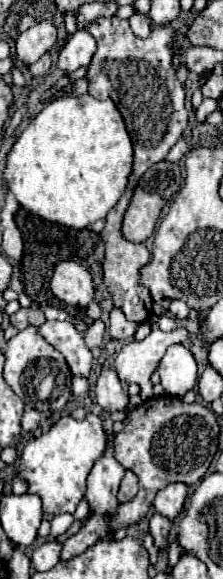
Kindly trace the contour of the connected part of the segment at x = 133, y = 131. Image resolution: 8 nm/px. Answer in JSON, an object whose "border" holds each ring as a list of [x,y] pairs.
{"border":[[[118,16],[110,18],[100,18],[98,22],[90,24],[86,28],[98,42],[98,50],[90,62],[88,70],[88,82],[90,88],[88,92],[94,98],[112,98],[122,112],[122,118],[126,122],[126,128],[130,132],[130,138],[134,142],[134,170],[130,176],[130,186],[134,188],[140,176],[148,170],[148,166],[160,162],[166,158],[168,150],[174,146],[174,142],[182,136],[188,116],[186,116],[186,106],[184,106],[184,84],[178,82],[176,72],[172,70],[172,38],[174,30],[168,26],[154,26],[152,34],[148,38],[138,38],[132,34],[128,20],[120,20]]]}

